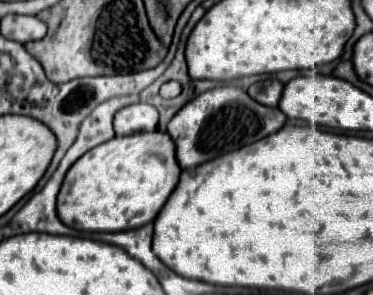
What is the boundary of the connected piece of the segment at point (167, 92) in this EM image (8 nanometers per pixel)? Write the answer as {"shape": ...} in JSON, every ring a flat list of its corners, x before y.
{"shape":[[168,81,168,83,164,83,164,85,160,87,160,95,162,95,164,99,174,99,180,91,182,91,182,87,180,87,178,81]]}

